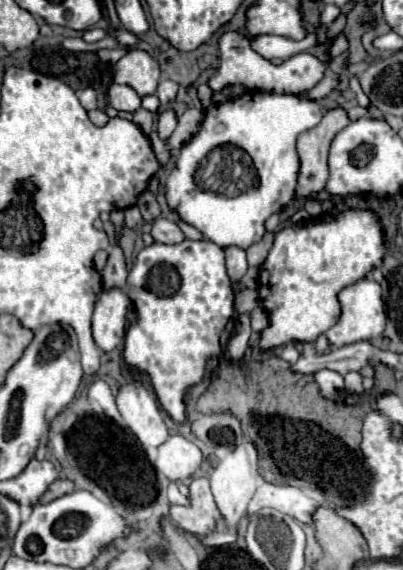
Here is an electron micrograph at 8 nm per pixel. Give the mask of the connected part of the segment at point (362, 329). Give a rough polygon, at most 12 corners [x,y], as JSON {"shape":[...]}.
{"shape":[[364,278],[338,294],[332,348],[384,332],[380,284]]}

